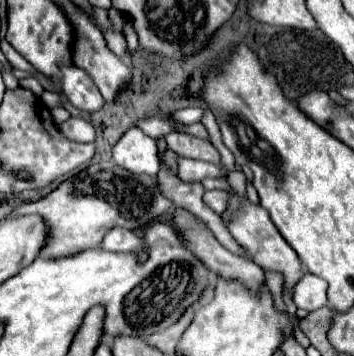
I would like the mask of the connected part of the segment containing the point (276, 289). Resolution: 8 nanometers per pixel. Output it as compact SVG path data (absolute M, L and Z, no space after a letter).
M264 271L266 285L268 286L274 300L274 304L277 310L280 312L286 312L287 308L283 302L283 276L277 272Z

